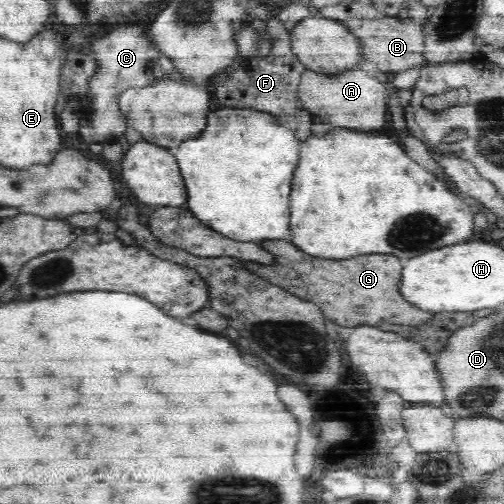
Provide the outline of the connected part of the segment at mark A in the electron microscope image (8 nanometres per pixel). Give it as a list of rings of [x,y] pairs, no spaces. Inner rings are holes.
[[[361,62],[340,72],[320,73],[306,69],[299,80],[297,95],[302,107],[309,112],[389,112],[388,98],[392,98],[380,74],[362,70]]]

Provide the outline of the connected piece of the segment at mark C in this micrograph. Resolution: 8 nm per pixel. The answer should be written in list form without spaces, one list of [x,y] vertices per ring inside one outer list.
[[[137,23],[120,24],[113,31],[96,39],[90,51],[101,64],[101,71],[91,80],[91,97],[94,101],[94,118],[90,122],[84,121],[82,126],[78,126],[77,133],[84,142],[92,140],[104,140],[110,134],[118,137],[122,135],[127,127],[126,119],[119,110],[119,96],[126,88],[143,87],[144,85],[154,84],[165,76],[165,72],[160,67],[159,57],[161,52],[155,44],[151,43],[144,29]]]

